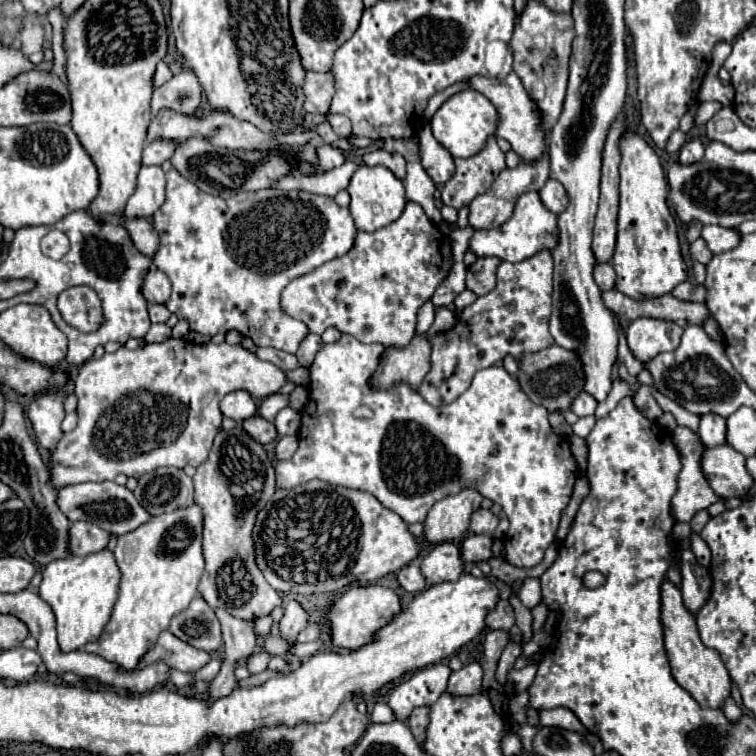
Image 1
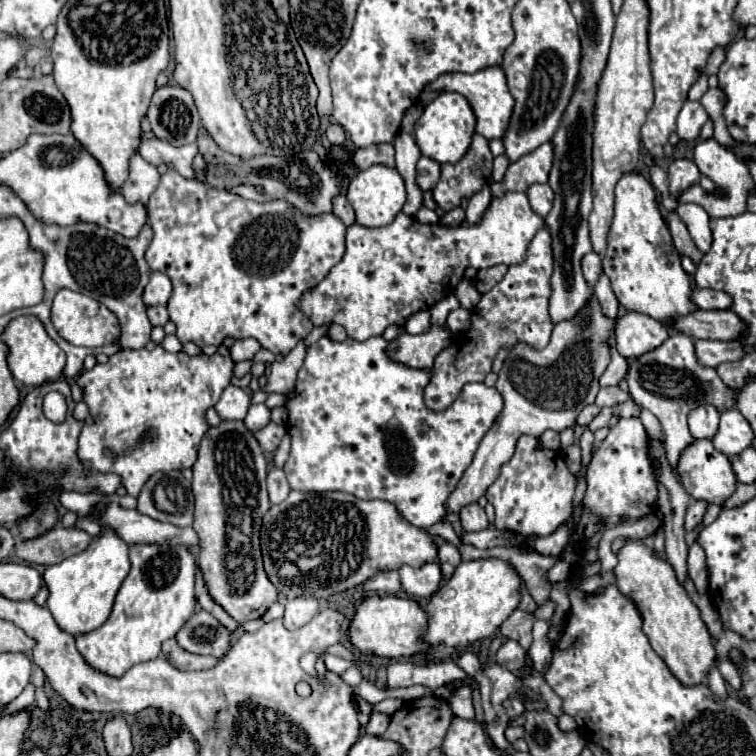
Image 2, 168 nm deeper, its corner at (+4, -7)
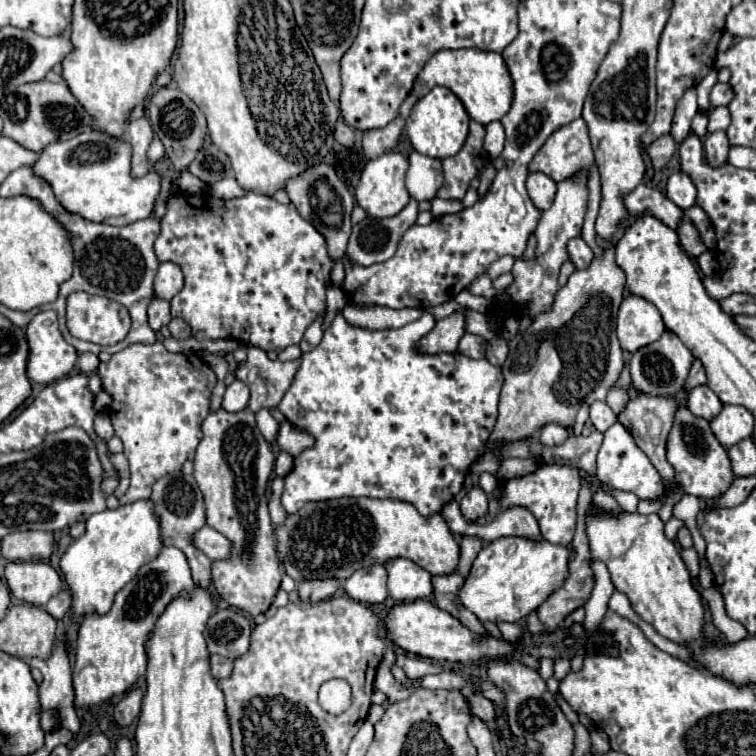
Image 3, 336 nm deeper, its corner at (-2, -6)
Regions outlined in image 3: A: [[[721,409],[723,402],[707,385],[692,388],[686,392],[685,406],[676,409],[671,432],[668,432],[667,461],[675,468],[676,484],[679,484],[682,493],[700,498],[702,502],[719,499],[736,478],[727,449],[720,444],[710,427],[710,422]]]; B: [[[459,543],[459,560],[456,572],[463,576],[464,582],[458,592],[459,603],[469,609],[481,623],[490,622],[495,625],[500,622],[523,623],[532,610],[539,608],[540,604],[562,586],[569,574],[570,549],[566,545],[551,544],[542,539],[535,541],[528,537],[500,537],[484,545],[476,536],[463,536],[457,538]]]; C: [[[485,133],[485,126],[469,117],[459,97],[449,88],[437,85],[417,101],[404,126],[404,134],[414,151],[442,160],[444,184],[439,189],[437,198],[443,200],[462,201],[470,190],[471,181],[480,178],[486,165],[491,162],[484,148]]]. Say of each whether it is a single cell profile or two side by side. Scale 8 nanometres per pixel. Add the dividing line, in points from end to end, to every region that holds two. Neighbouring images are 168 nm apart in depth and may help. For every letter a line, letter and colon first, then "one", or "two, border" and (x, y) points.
A: two, border (685, 405), (695, 415), (702, 417), (709, 423)
B: two, border (484, 545), (472, 561), (465, 578)
C: two, border (471, 119), (469, 121), (468, 133), (462, 146), (453, 155), (442, 160)

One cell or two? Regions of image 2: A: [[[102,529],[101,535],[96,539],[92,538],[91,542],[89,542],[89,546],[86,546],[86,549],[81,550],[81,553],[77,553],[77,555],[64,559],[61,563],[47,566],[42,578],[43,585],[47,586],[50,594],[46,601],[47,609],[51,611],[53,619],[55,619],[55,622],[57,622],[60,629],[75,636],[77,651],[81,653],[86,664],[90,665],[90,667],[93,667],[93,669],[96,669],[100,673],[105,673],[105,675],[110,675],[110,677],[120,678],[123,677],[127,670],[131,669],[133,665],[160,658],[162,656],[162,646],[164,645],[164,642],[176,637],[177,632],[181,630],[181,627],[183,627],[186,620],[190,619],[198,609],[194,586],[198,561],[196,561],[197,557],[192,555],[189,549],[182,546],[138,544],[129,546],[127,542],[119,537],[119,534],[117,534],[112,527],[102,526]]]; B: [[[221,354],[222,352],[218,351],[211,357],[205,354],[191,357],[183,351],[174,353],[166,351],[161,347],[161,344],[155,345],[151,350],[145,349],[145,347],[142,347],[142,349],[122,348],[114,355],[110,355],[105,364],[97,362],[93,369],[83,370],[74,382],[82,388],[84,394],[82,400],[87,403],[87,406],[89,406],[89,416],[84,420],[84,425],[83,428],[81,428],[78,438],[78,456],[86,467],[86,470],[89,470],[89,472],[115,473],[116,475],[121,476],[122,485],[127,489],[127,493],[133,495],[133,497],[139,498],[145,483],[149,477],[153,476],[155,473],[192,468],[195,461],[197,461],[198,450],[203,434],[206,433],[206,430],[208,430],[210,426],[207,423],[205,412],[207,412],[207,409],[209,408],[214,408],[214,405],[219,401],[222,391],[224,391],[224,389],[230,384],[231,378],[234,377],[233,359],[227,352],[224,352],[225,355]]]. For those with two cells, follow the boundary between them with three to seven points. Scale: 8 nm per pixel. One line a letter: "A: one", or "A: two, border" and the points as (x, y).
A: two, border (130, 546), (128, 549), (130, 566), (118, 587), (107, 618), (97, 628), (75, 636)
B: one

